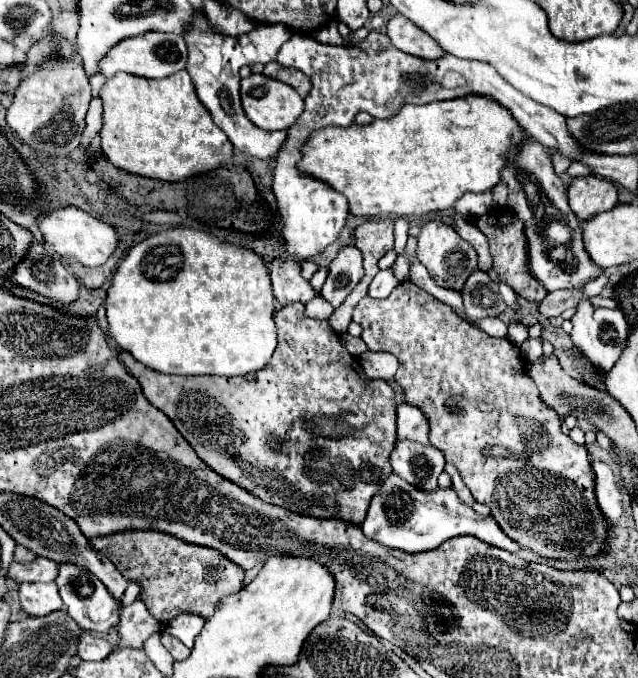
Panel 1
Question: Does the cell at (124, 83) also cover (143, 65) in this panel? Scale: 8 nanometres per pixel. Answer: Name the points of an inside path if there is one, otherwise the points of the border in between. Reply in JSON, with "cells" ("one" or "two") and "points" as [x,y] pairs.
{"cells":"two","points":[[107,78],[113,78],[116,74],[125,72],[131,75],[138,75],[139,77],[146,77],[147,79],[164,79],[185,68]]}

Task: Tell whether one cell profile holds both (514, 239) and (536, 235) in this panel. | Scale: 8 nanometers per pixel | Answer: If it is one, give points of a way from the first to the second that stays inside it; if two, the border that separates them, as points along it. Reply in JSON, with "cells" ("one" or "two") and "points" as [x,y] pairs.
{"cells":"two","points":[[512,211],[514,216],[517,216],[524,223],[524,234],[527,242],[528,274],[531,274],[532,278],[546,289]]}

